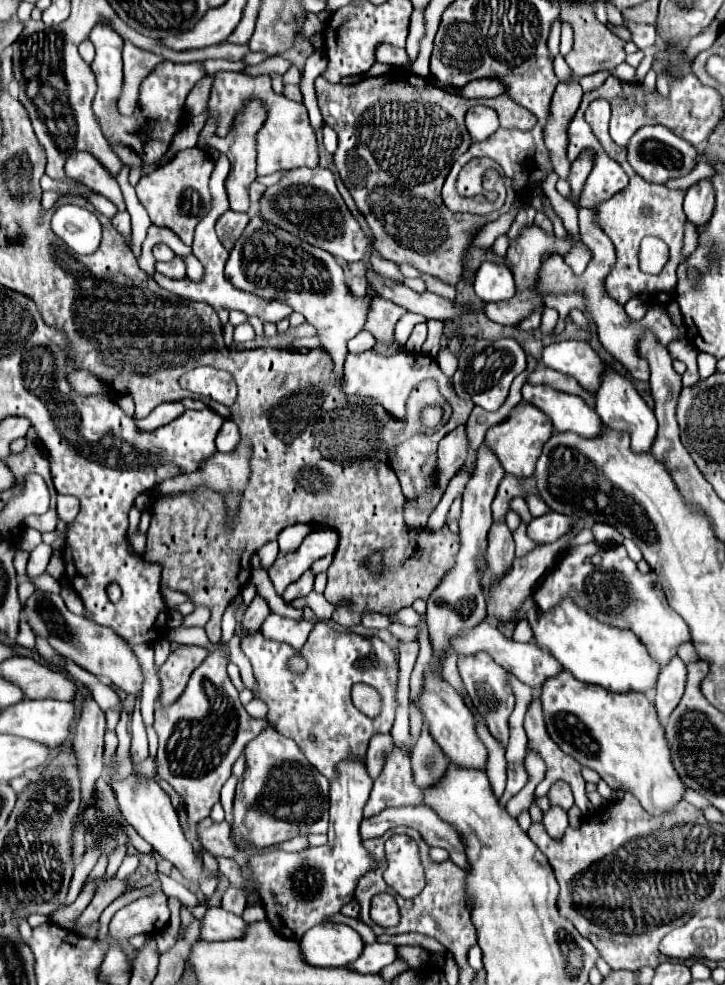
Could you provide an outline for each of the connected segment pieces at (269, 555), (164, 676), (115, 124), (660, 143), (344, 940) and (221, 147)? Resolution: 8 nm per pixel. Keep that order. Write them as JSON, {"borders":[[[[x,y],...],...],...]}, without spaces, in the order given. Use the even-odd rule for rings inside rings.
{"borders":[[[[271,540],[271,542],[267,542],[265,546],[261,546],[257,554],[259,554],[259,558],[261,558],[261,566],[263,566],[263,568],[269,568],[269,566],[277,560],[277,554],[279,554],[279,550],[277,550],[277,540]]],[[[179,644],[175,650],[171,650],[167,662],[159,668],[161,678],[161,700],[159,704],[169,704],[179,698],[179,694],[185,690],[189,676],[193,670],[207,658],[207,648],[201,646],[185,646]]],[[[103,22],[97,24],[91,30],[89,40],[95,46],[95,60],[91,62],[91,70],[97,78],[97,94],[93,100],[93,112],[97,116],[97,122],[109,142],[123,144],[131,150],[137,152],[137,156],[143,160],[143,164],[151,164],[161,160],[161,156],[167,152],[175,132],[183,124],[185,118],[185,98],[191,92],[191,88],[205,76],[201,62],[191,62],[191,64],[173,64],[173,62],[163,62],[159,64],[149,78],[143,80],[141,84],[141,96],[137,102],[137,110],[133,116],[121,116],[115,108],[115,102],[121,92],[123,84],[123,68],[121,68],[121,46],[123,40],[121,36],[113,30],[111,24]]],[[[643,126],[629,140],[627,160],[635,168],[635,172],[641,174],[647,182],[661,184],[665,180],[689,174],[697,164],[697,150],[665,126]]],[[[317,924],[299,940],[301,958],[311,966],[349,966],[359,958],[365,944],[361,936],[345,924]]],[[[257,100],[255,102],[249,102],[247,108],[243,110],[243,114],[237,116],[235,130],[229,136],[225,136],[225,138],[213,138],[209,142],[221,154],[225,154],[229,158],[229,162],[231,162],[231,172],[227,176],[225,188],[227,188],[227,196],[229,196],[229,206],[235,212],[247,212],[249,210],[249,186],[257,178],[257,174],[255,174],[255,156],[257,156],[257,152],[255,152],[255,134],[261,128],[263,120],[265,120],[263,106]]]]}

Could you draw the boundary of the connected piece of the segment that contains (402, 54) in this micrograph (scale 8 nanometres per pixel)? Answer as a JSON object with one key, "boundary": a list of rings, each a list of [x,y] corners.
{"boundary":[[[379,44],[377,52],[375,52],[375,60],[381,64],[401,68],[407,62],[407,52],[403,48],[395,48],[391,44]]]}

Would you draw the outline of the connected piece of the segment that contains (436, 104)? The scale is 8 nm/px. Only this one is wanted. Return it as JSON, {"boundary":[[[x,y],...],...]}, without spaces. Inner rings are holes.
{"boundary":[[[391,70],[391,72],[387,72],[387,74],[383,74],[383,76],[377,76],[377,78],[369,78],[369,76],[367,76],[367,78],[361,80],[361,84],[351,84],[351,86],[331,84],[331,82],[327,82],[325,78],[319,76],[319,78],[315,80],[315,90],[317,90],[317,100],[319,100],[319,110],[321,110],[321,114],[323,114],[323,122],[325,122],[327,126],[331,126],[331,128],[337,132],[337,136],[339,136],[339,148],[337,148],[337,152],[335,152],[335,156],[333,156],[333,158],[335,158],[335,166],[337,166],[337,170],[339,170],[339,174],[341,174],[343,184],[345,184],[347,190],[351,192],[351,196],[353,196],[353,200],[355,200],[359,212],[365,216],[365,220],[367,220],[367,224],[369,224],[369,228],[371,228],[371,234],[373,234],[373,240],[375,240],[375,250],[377,250],[385,260],[391,260],[391,262],[395,262],[395,264],[409,264],[409,266],[413,266],[413,268],[417,268],[417,270],[421,270],[421,272],[425,272],[425,274],[431,274],[431,276],[435,276],[435,278],[439,278],[439,280],[443,280],[443,282],[455,286],[459,280],[445,280],[445,276],[459,276],[459,272],[461,272],[461,258],[463,258],[463,252],[467,250],[467,246],[471,244],[473,234],[479,232],[479,228],[481,228],[483,224],[493,222],[502,214],[509,212],[513,200],[516,197],[513,188],[509,187],[512,183],[511,180],[504,174],[501,174],[505,179],[507,198],[503,207],[498,211],[492,212],[486,216],[453,214],[453,212],[443,204],[443,200],[441,200],[441,186],[443,186],[443,182],[445,182],[445,178],[447,178],[447,174],[449,174],[449,170],[451,170],[451,164],[453,164],[461,154],[465,154],[467,148],[471,146],[469,132],[467,132],[467,128],[465,128],[465,122],[463,122],[465,112],[469,110],[469,106],[485,104],[485,100],[465,100],[465,98],[459,98],[459,96],[455,96],[455,94],[451,94],[451,92],[447,92],[447,90],[443,90],[443,88],[439,88],[439,86],[435,86],[433,82],[429,82],[429,80],[421,78],[421,76],[415,76],[415,74],[411,74],[411,72],[405,72],[405,70]]]}

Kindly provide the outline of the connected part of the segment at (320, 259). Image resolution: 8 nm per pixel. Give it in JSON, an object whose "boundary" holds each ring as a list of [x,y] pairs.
{"boundary":[[[257,212],[235,242],[225,264],[225,276],[239,290],[253,292],[267,300],[285,302],[295,312],[303,314],[305,320],[315,326],[319,348],[327,352],[333,362],[333,374],[343,376],[345,358],[349,354],[347,342],[361,332],[365,324],[369,296],[351,296],[343,280],[343,268],[329,252],[295,238],[295,234],[287,234],[287,230],[279,230]]]}

